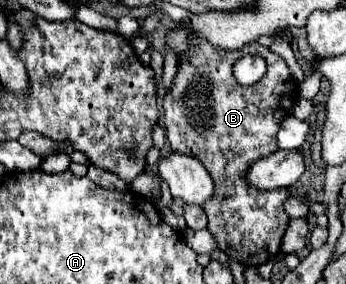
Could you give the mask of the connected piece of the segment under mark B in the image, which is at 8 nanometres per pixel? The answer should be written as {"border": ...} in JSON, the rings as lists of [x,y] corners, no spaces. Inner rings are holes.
{"border":[[[193,39],[193,53],[179,63],[171,93],[167,93],[165,131],[167,139],[183,141],[187,151],[197,157],[209,171],[215,191],[201,207],[209,219],[209,233],[217,245],[245,267],[257,267],[273,259],[281,251],[281,237],[287,229],[289,215],[283,211],[283,201],[289,189],[257,191],[247,187],[243,175],[259,157],[277,151],[277,123],[291,115],[297,99],[297,85],[289,75],[285,61],[259,43],[247,43],[239,51],[217,51],[205,39]],[[245,55],[259,55],[267,61],[267,73],[255,85],[239,85],[233,77],[233,65]]]}

